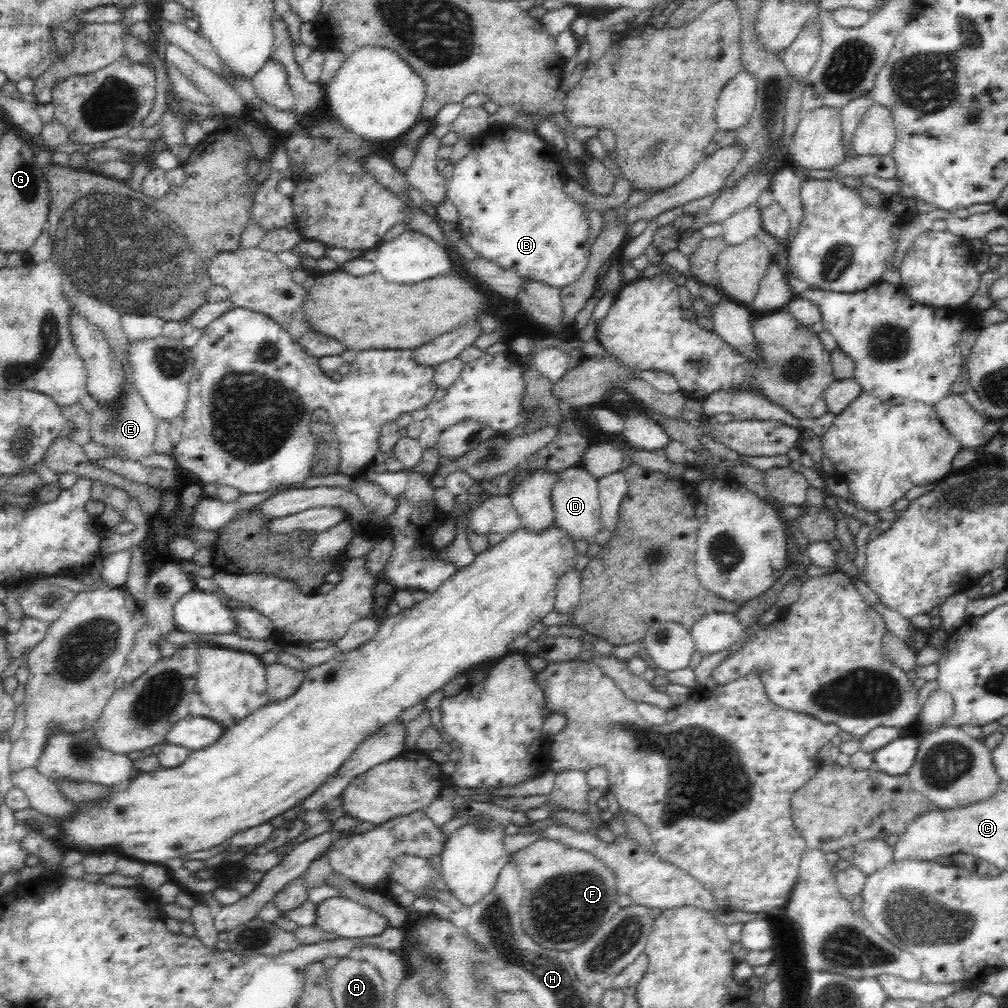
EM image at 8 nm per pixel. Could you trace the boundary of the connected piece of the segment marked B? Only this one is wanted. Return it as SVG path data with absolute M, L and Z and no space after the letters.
M499 125L493 129L483 130L482 133L473 141L472 149L469 153L455 165L453 165L453 175L447 183L446 198L452 202L457 208L458 220L455 222L455 228L461 234L461 237L472 247L472 250L479 254L481 258L492 263L498 264L503 269L510 269L518 272L520 275L530 281L544 282L546 285L557 288L565 288L570 284L574 284L585 274L588 265L589 251L586 242L590 238L588 231L590 230L590 222L587 210L583 206L574 201L564 190L564 186L569 176L563 169L557 158L558 152L551 148L550 144L542 140L534 131L514 127L514 125Z

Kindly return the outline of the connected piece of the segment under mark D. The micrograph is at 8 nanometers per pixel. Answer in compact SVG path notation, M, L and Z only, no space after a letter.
M582 466L558 471L558 480L552 488L550 499L554 503L555 523L558 527L568 531L574 541L586 541L589 546L596 544L596 534L603 528L596 477Z

